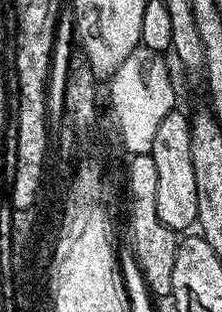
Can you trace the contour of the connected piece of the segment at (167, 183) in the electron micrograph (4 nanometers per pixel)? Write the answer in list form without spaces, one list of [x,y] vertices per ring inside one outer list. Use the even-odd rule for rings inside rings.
[[[174,108],[165,115],[155,131],[152,155],[159,179],[155,195],[155,212],[159,212],[159,220],[163,220],[167,228],[175,232],[189,232],[192,231],[189,229],[197,226],[199,196],[195,188],[195,164],[191,162],[190,115],[180,114],[179,110]]]

